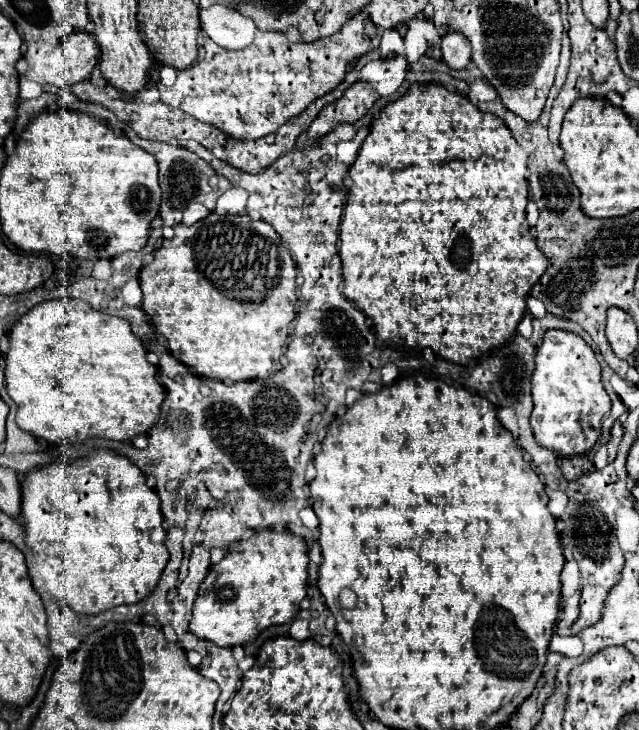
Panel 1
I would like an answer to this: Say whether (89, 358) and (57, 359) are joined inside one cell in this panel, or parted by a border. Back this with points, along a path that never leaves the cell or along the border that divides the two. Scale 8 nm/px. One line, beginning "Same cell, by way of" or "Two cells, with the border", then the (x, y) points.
Same cell, by way of (60, 352)

